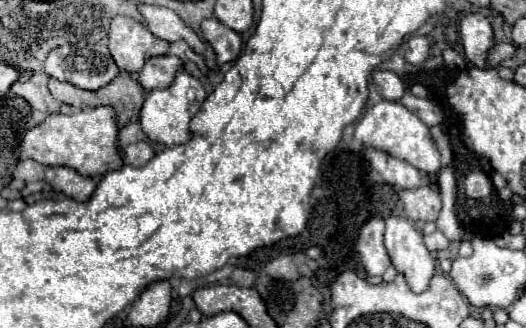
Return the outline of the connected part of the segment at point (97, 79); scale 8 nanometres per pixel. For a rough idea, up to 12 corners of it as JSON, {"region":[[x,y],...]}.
{"region":[[104,43],[62,45],[42,69],[80,89],[118,75]]}

